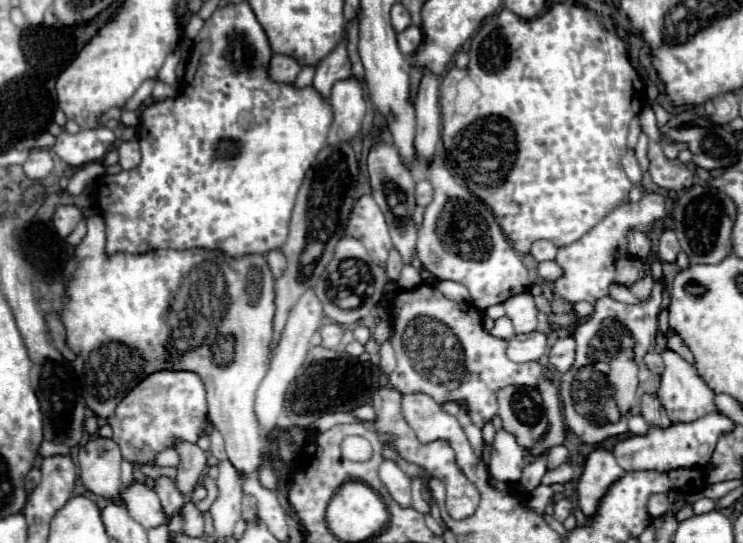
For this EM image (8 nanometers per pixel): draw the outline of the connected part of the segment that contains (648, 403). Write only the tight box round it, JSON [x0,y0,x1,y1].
[640,393,672,427]

